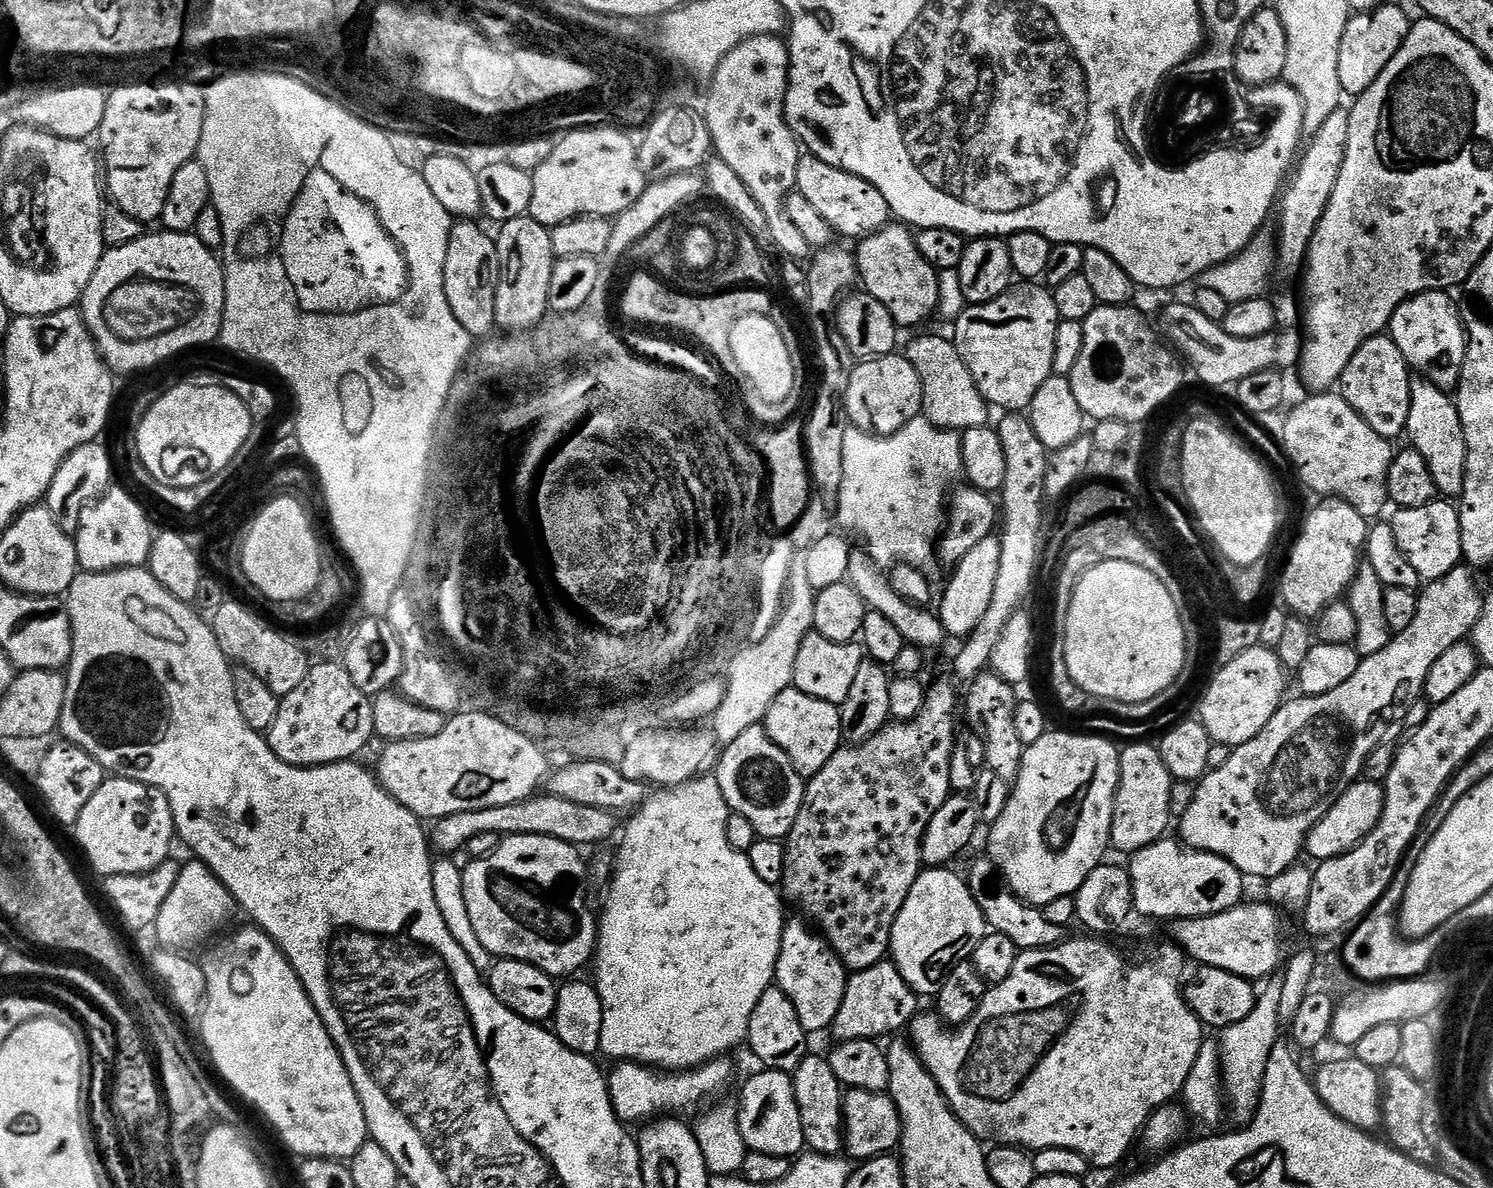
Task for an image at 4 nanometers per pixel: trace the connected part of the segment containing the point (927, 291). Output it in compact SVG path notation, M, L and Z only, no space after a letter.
M892 222L872 236L865 236L854 248L859 283L894 318L901 329L912 328L934 316L938 306L938 273L918 254L913 233L907 227Z

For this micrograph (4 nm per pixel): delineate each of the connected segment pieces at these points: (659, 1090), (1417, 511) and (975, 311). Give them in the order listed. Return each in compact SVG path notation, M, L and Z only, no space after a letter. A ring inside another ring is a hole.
M717 1058L685 1072L669 1073L647 1065L623 1061L607 1077L609 1096L617 1119L626 1124L650 1118L662 1112L676 1112L694 1107L720 1091L728 1082L732 1068L726 1058Z
M1444 498L1432 500L1426 506L1413 508L1396 508L1390 517L1394 530L1394 538L1398 538L1398 547L1402 554L1418 570L1421 581L1437 580L1450 570L1461 567L1464 560L1462 550L1462 526L1460 525L1460 510L1455 503Z
M1020 282L1015 286L1003 292L998 298L994 298L985 304L974 304L964 309L964 313L954 321L956 328L956 336L954 335L954 343L958 354L962 358L962 362L966 362L966 370L970 370L970 378L974 378L974 382L978 386L978 390L983 394L985 400L993 409L1002 409L1008 414L1020 414L1025 410L1031 409L1032 399L1037 390L1042 387L1042 382L1046 382L1052 377L1052 367L1054 366L1054 334L1058 334L1058 326L1060 325L1060 315L1058 314L1058 306L1054 306L1054 298L1051 291L1047 287L1041 286L1036 282Z

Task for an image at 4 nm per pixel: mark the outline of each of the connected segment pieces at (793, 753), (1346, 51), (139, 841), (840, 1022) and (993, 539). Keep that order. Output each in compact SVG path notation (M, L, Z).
M795 686L782 690L774 698L762 721L768 736L790 758L798 775L811 778L830 762L830 758L842 747L840 735L840 709L837 705L826 702L822 698L814 698Z
M1388 2L1381 3L1373 12L1358 12L1349 19L1342 34L1342 47L1338 50L1338 82L1349 97L1361 96L1386 70L1390 58L1398 54L1402 42L1406 42L1413 21L1400 8Z
M105 779L103 786L86 802L74 825L76 840L88 864L100 878L122 874L142 874L169 859L176 823L170 802L157 788L137 780Z
M882 959L866 970L849 975L846 994L842 994L842 1006L838 1006L838 1014L832 1023L830 1036L833 1036L833 1041L836 1042L879 1041L880 1036L900 1032L903 1028L905 1031L921 1011L920 1004L921 997L905 982L891 959Z
M991 534L982 538L966 558L962 558L951 569L952 577L948 580L948 585L944 588L944 593L939 593L938 615L944 627L945 633L949 637L959 636L965 638L971 634L978 622L981 622L983 614L989 609L990 600L993 597L994 582L998 575L998 564L1001 557L1000 537Z

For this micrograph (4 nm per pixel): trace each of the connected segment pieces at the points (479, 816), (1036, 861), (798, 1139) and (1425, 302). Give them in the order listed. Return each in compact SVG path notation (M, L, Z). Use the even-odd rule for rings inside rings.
M537 794L510 806L490 806L490 810L462 810L462 814L450 814L435 821L430 828L430 848L436 854L451 854L460 849L467 849L470 838L483 832L496 832L501 838L545 836L577 846L600 844L615 834L616 819L617 813L607 812L598 806L582 806L582 802L566 802L566 798Z
M1055 730L1045 732L1042 738L1038 738L1038 742L1025 747L1018 778L1011 785L1006 806L1002 814L998 814L996 821L987 829L988 852L986 852L987 859L996 864L998 871L1004 875L1008 888L1019 900L1031 904L1033 908L1043 910L1050 902L1054 902L1054 898L1073 897L1086 880L1086 876L1105 859L1104 851L1109 851L1112 839L1114 802L1120 785L1120 753L1119 747L1115 748L1110 741L1103 740L1100 736L1075 736L1072 732L1055 732Z
M759 1071L745 1082L738 1101L740 1130L747 1151L796 1158L805 1151L806 1145L802 1134L802 1114L798 1114L798 1098L794 1098L794 1082L787 1072Z
M1447 291L1423 292L1412 296L1398 310L1394 310L1387 331L1392 341L1402 350L1409 369L1419 377L1434 382L1434 386L1452 390L1460 383L1466 362L1468 333L1464 327L1462 308L1451 300Z

